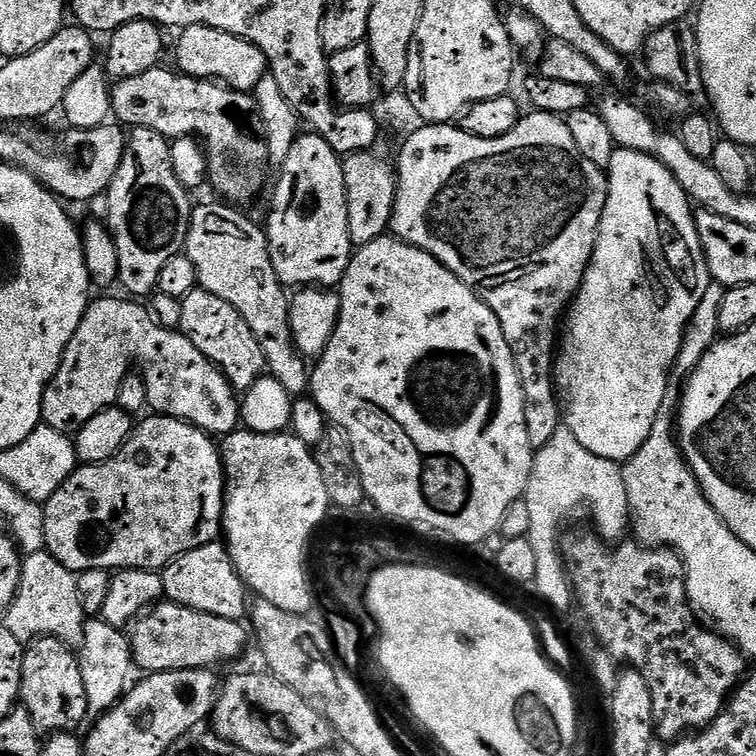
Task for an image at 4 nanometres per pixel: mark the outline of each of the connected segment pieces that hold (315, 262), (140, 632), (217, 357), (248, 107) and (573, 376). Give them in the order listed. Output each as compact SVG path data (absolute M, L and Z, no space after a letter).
M300 134L290 147L290 154L279 165L280 177L272 192L272 209L268 212L266 231L269 256L277 278L284 286L315 286L332 290L346 274L354 255L354 245L348 225L348 199L344 185L344 166L341 156L322 137L315 134Z
M160 602L131 625L132 659L141 673L177 672L191 668L215 669L216 664L236 660L250 644L250 632L239 620L202 614L181 604Z
M196 287L180 301L182 306L182 322L179 331L183 332L210 362L214 362L222 370L222 374L231 382L233 389L247 390L254 382L265 375L262 347L251 333L250 326L242 314L230 303L218 298L216 294L208 293L206 289Z
M164 67L115 81L110 88L112 116L121 125L149 128L169 141L199 138L208 157L207 183L220 195L217 197L233 206L244 206L258 199L264 188L264 171L270 168L268 146L259 135L251 136L236 121L253 115L253 97L215 80L199 80Z
M617 147L615 154L610 158L606 169L608 178L608 197L606 206L602 210L600 233L596 236L596 245L592 251L592 261L584 271L584 280L576 292L576 299L572 301L566 319L562 324L562 335L558 340L558 351L554 356L554 387L558 393L558 403L562 409L562 424L590 450L590 454L598 454L598 458L623 462L630 459L650 438L650 430L654 426L654 418L658 414L658 406L662 406L662 398L666 394L670 383L670 373L676 363L676 355L684 337L684 327L691 321L691 316L698 309L703 295L709 284L713 283L712 276L708 273L708 259L696 229L694 205L687 194L678 186L678 178L658 162L650 154L642 154L638 150Z

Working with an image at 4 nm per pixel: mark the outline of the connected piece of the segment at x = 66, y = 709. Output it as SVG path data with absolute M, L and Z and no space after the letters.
M56 637L34 639L24 649L19 703L30 714L30 722L41 734L71 733L89 719L85 687L77 653Z

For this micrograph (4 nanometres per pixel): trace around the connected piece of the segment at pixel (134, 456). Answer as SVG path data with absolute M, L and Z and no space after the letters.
M159 414L149 415L149 420L141 419L132 429L125 444L112 457L101 464L86 464L77 467L72 477L54 493L43 505L44 510L44 547L49 554L72 573L79 574L86 570L119 570L121 568L141 568L155 572L168 567L171 560L177 560L182 554L194 550L198 546L217 543L224 523L224 494L226 481L224 478L224 458L217 441L193 424L187 424L173 416Z

